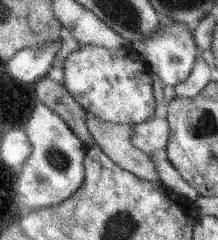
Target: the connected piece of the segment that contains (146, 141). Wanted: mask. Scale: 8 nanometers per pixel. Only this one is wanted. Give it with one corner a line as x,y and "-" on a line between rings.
153,118
140,123
134,133
134,142
150,156
159,154
167,149
170,127
167,118

